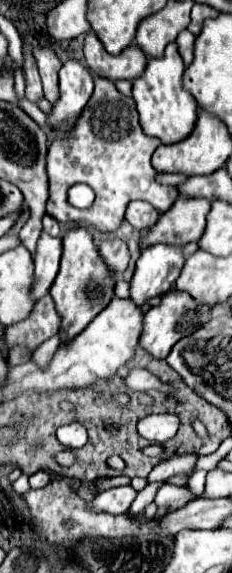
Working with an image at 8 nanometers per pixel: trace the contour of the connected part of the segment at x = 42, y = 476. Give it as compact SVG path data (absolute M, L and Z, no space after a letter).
M36 471L34 475L30 475L30 485L32 485L32 489L40 489L40 487L44 487L44 485L48 485L52 481L52 473L50 471Z

